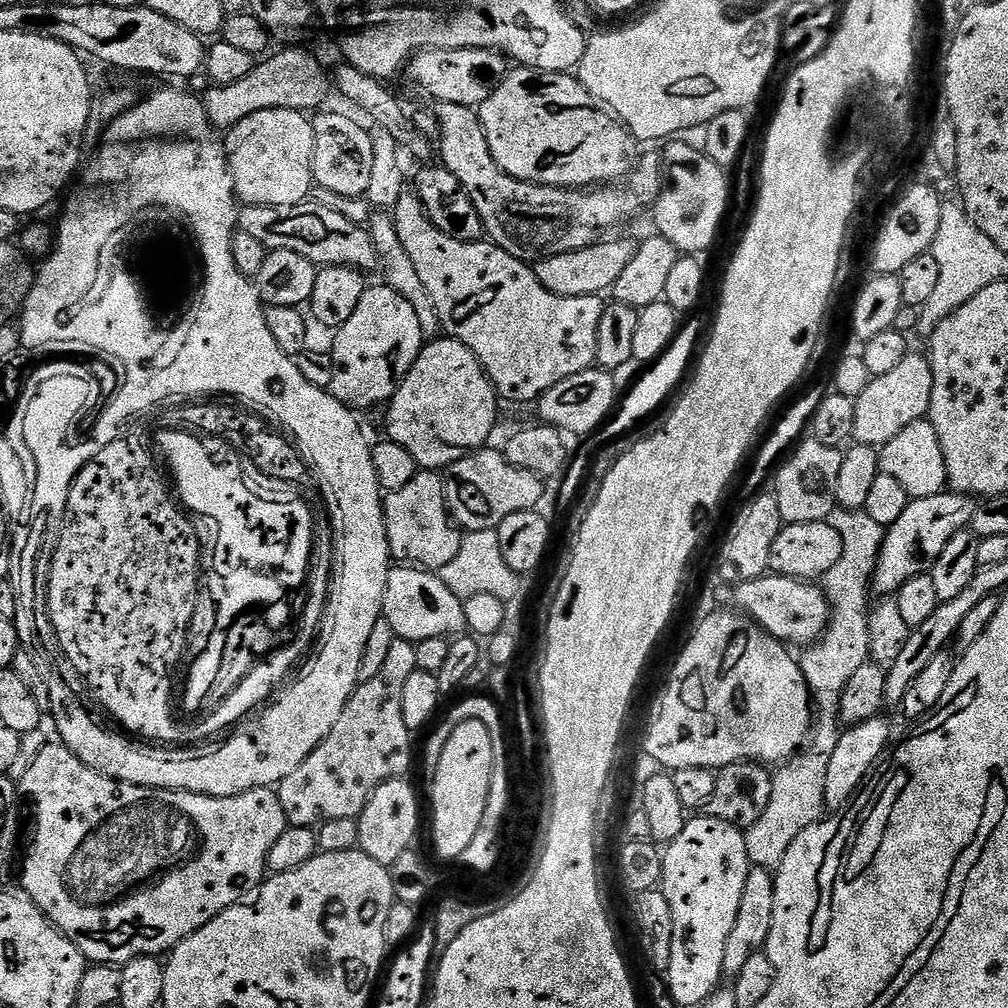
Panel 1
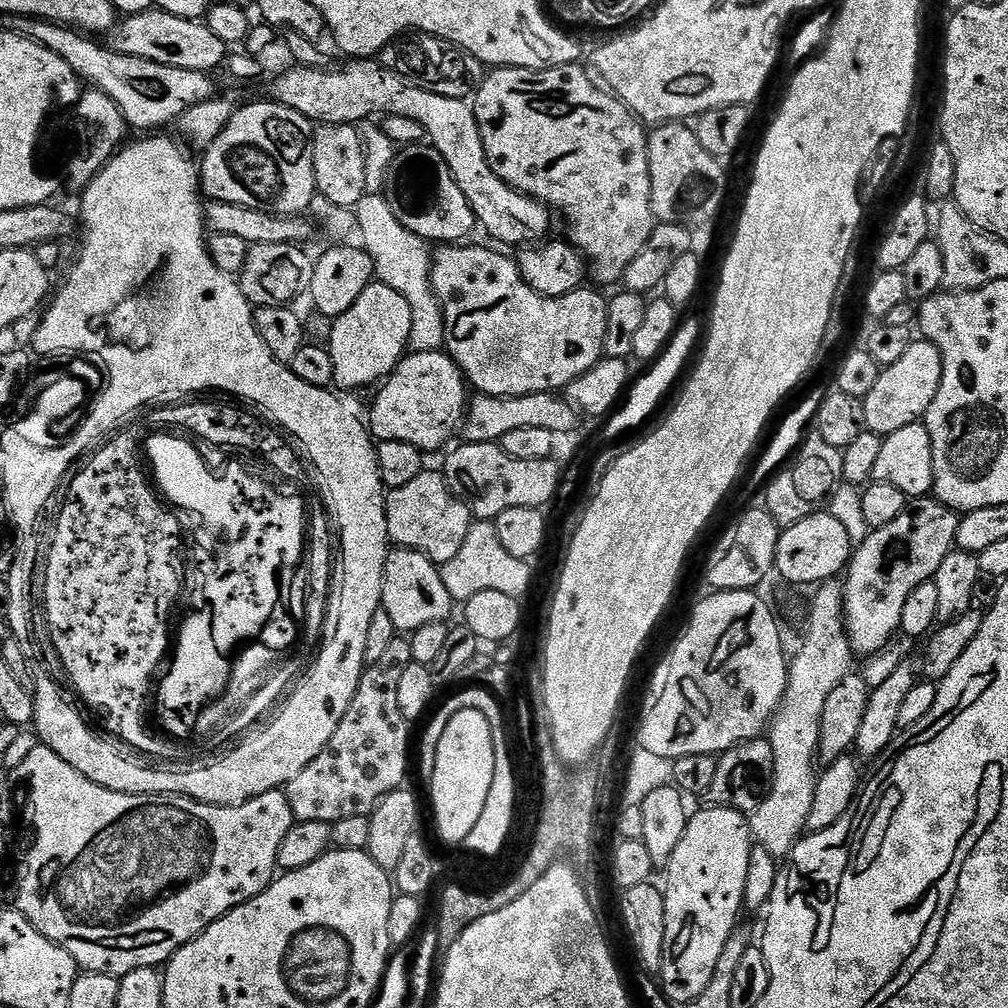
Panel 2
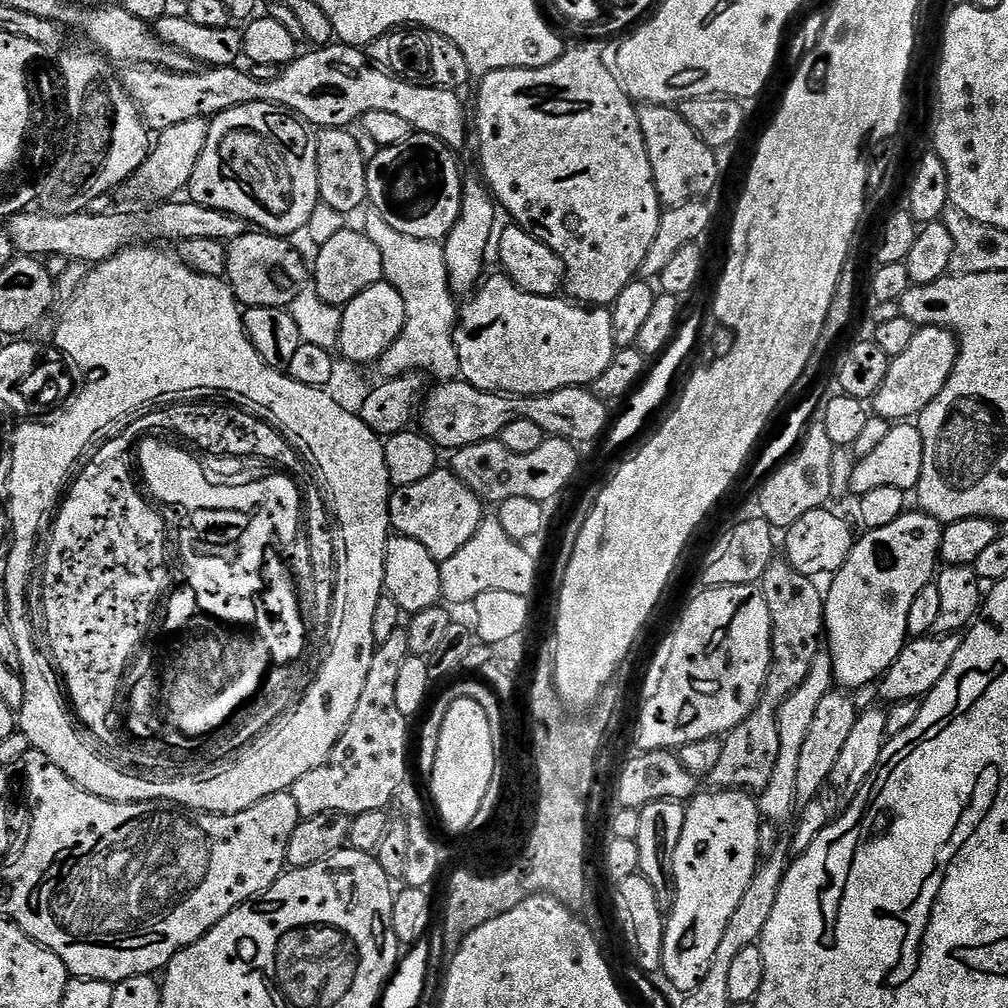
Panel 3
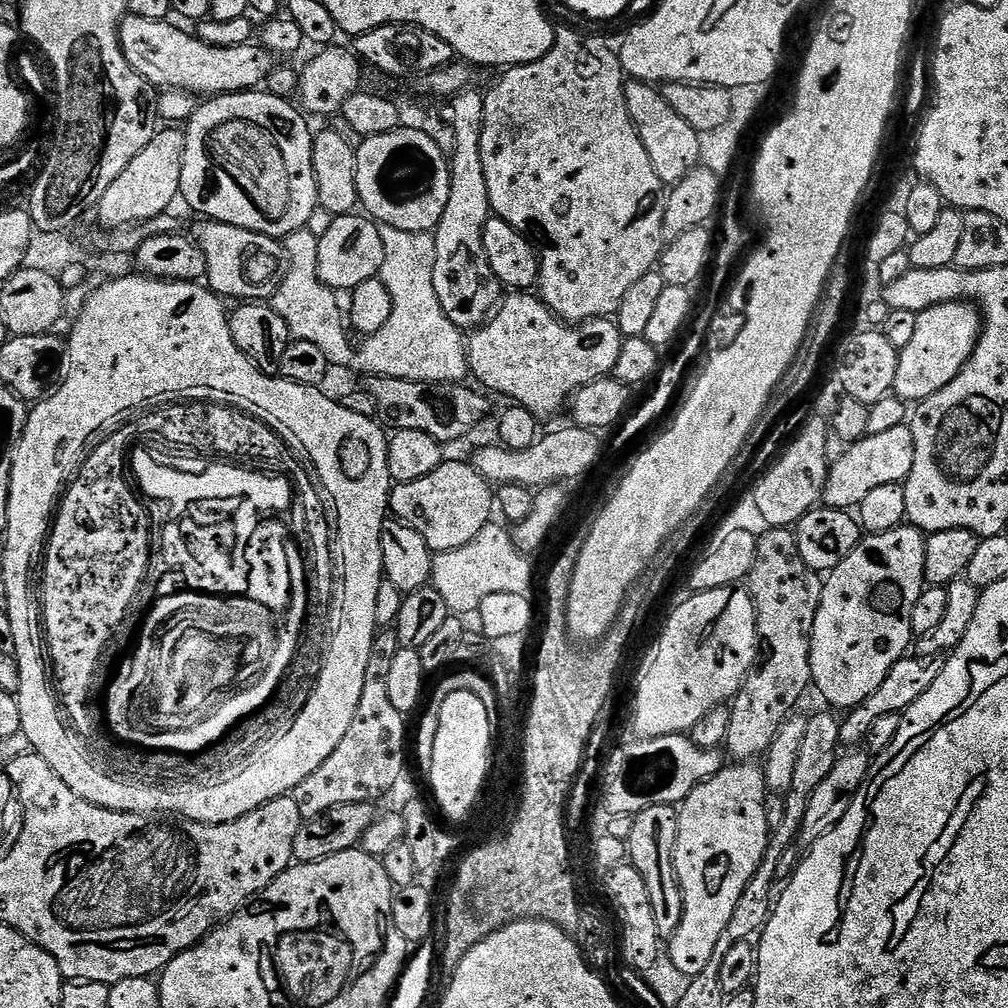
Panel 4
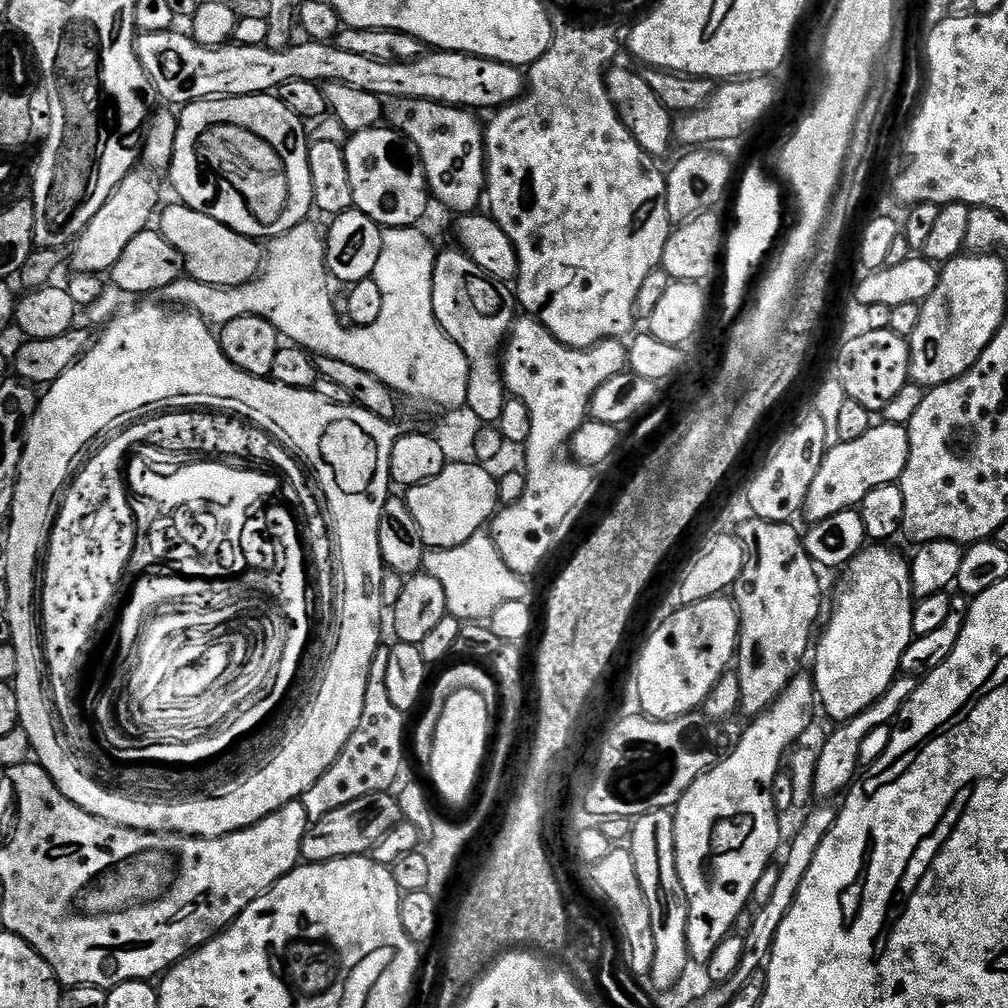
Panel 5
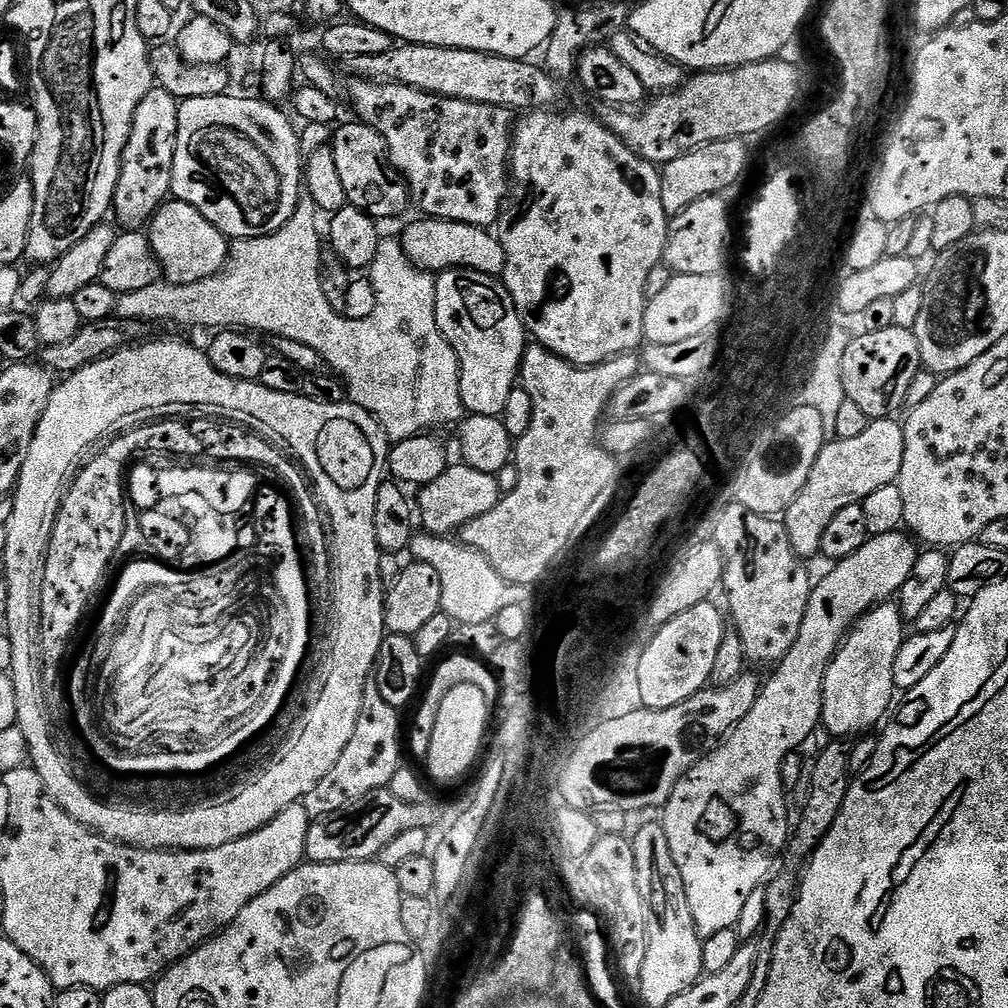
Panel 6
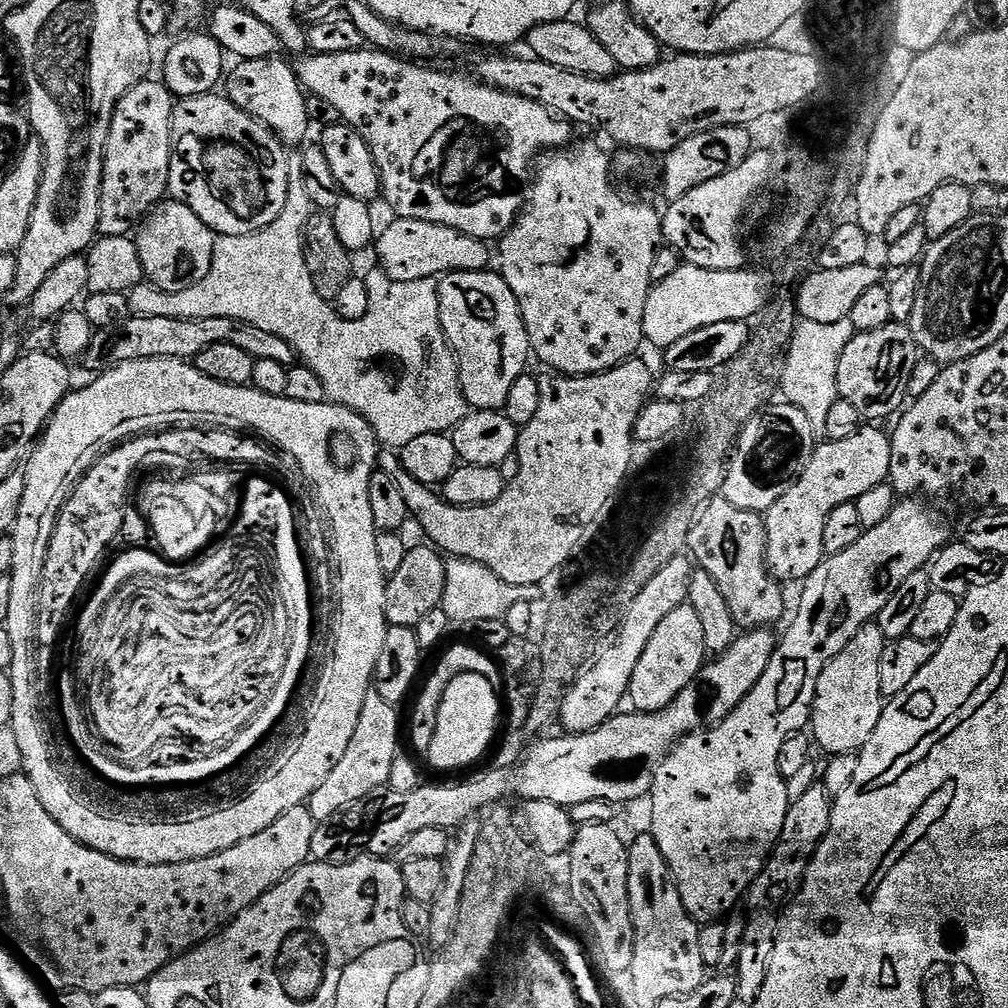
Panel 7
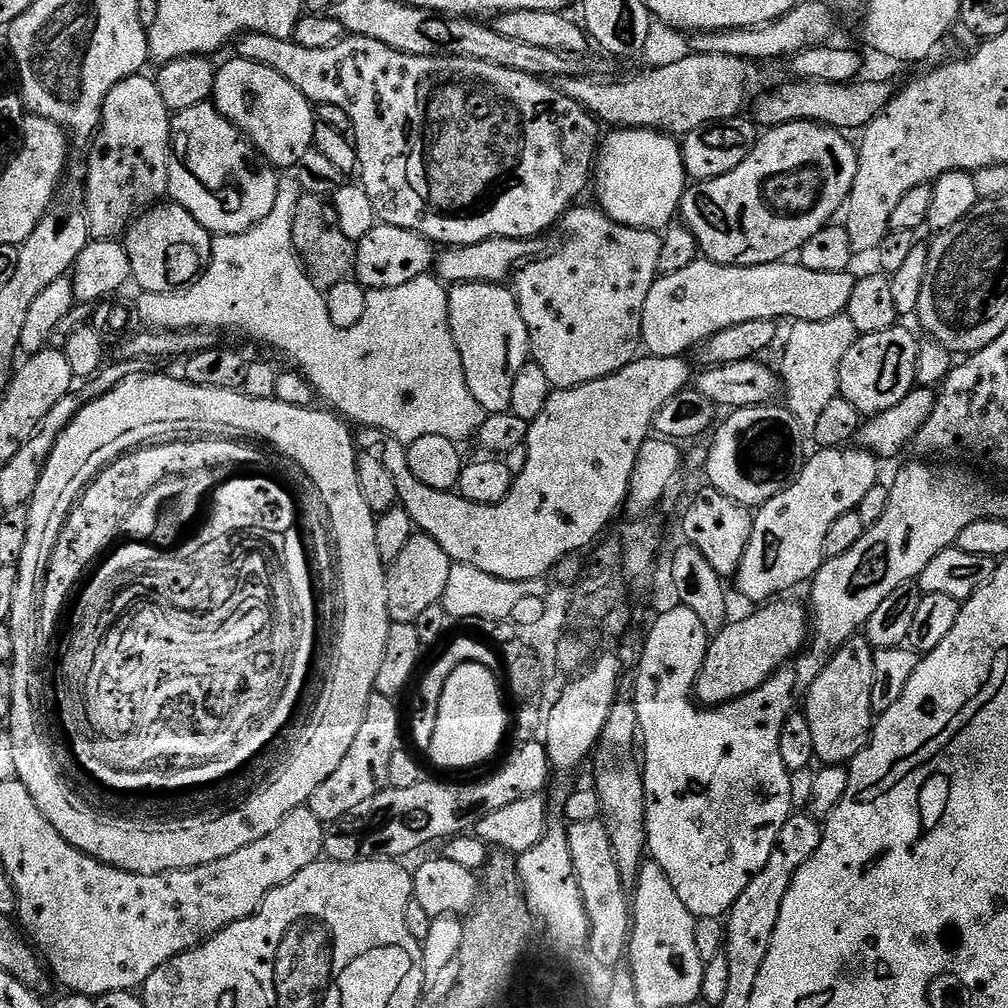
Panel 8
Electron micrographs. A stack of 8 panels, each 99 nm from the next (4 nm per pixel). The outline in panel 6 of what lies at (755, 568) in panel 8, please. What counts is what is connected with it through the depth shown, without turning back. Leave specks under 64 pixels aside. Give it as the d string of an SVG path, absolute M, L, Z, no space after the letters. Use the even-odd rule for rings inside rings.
M896 418L872 420L866 430L855 438L825 443L814 462L814 470L810 470L810 478L806 478L806 486L802 486L798 498L794 498L782 516L784 529L788 531L796 553L802 558L815 557L819 553L826 525L834 519L838 510L861 503L881 486L897 483L902 470L903 453L904 430L901 421L896 421Z

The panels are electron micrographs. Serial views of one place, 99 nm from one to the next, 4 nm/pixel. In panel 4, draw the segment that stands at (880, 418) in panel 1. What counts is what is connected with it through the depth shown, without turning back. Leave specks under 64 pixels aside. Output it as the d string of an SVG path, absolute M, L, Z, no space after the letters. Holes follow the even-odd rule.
M955 300L949 304L939 304L918 315L918 327L912 341L899 349L898 378L894 378L893 393L905 402L919 402L938 394L942 386L954 382L954 378L964 369L966 362L974 354L976 343L980 341L982 317L971 303Z

